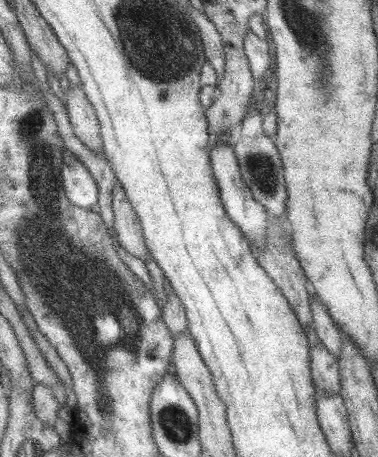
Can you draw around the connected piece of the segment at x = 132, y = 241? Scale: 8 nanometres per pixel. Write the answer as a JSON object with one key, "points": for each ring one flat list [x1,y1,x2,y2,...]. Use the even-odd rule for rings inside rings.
{"points":[[117,179,112,195,112,210,115,215,113,227,119,234,121,246,141,260,147,259,149,254,152,256,147,244,145,244,141,220,139,220,133,204,131,204,129,197,126,195,125,189]]}

